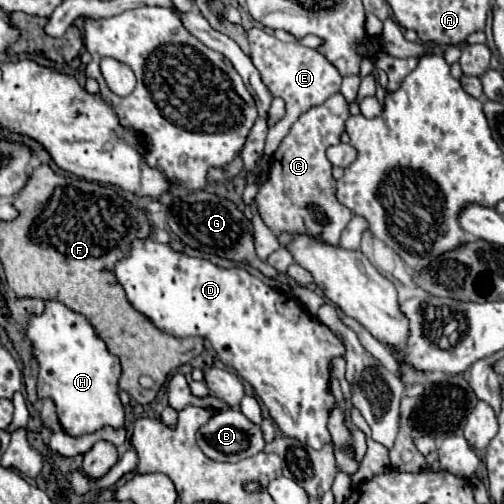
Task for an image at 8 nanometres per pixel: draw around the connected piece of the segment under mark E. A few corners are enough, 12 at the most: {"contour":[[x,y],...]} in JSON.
{"contour":[[250,29],[250,59],[286,103],[270,127],[271,157],[294,121],[340,91],[316,49]]}

